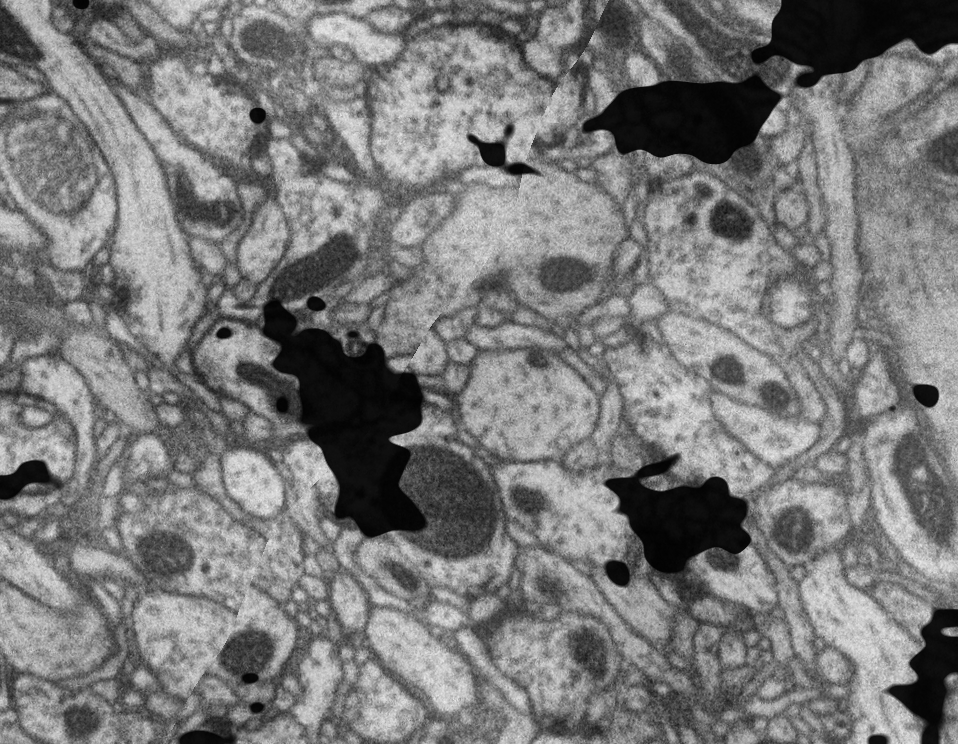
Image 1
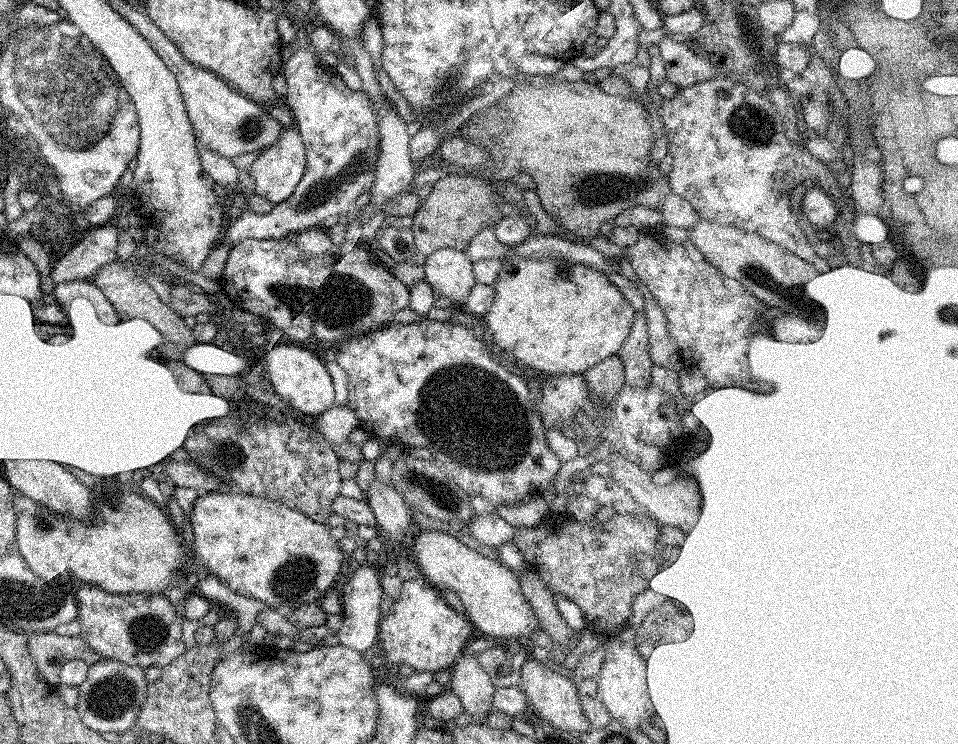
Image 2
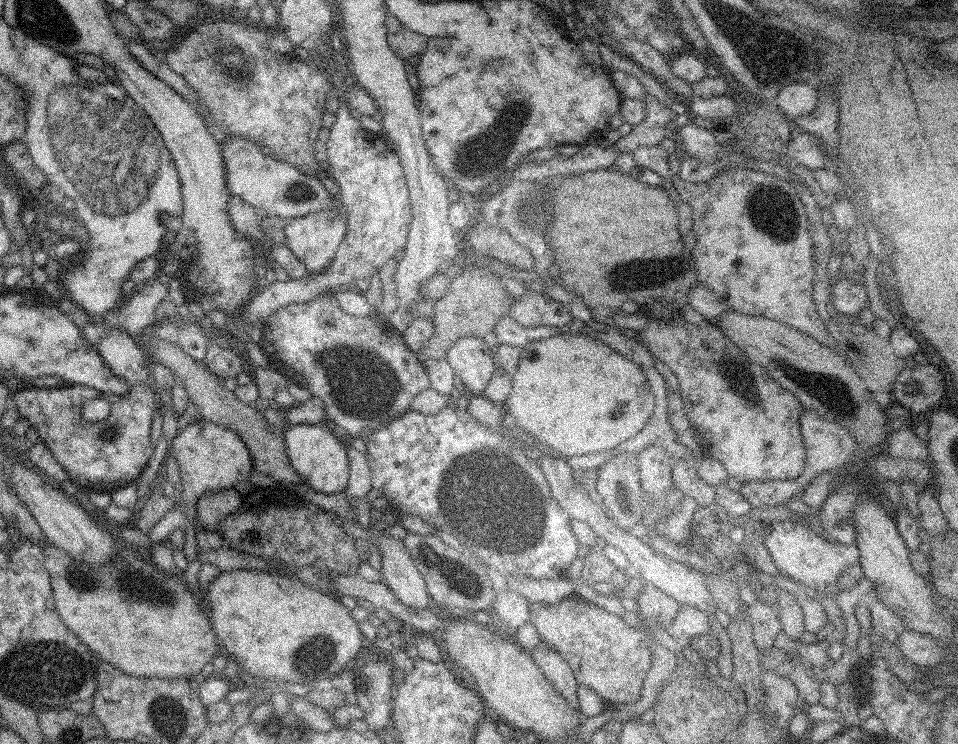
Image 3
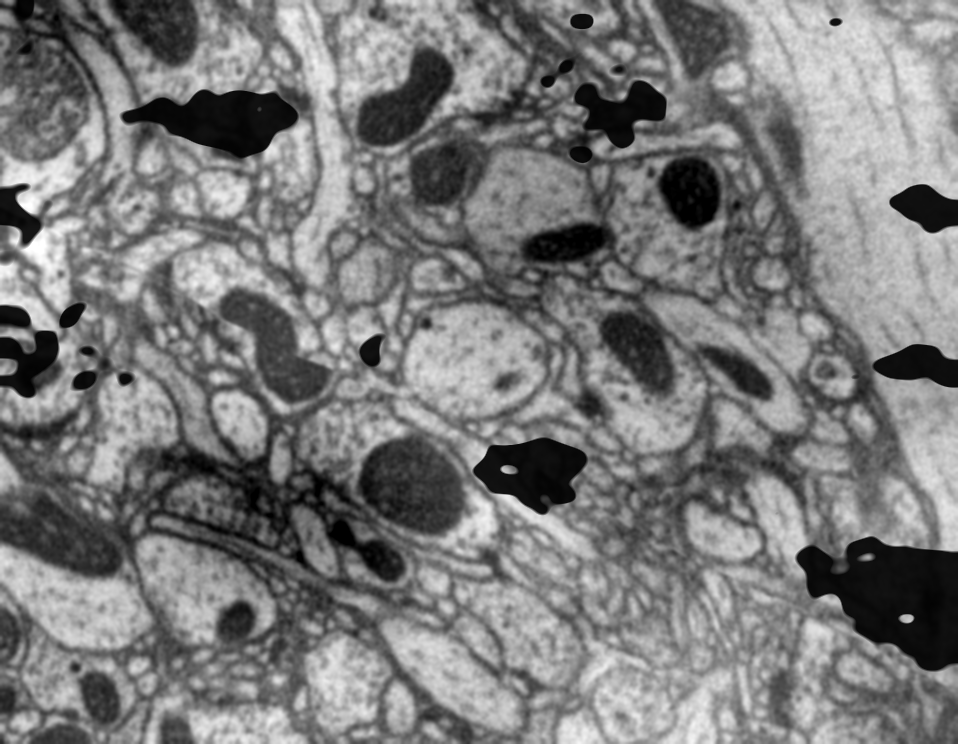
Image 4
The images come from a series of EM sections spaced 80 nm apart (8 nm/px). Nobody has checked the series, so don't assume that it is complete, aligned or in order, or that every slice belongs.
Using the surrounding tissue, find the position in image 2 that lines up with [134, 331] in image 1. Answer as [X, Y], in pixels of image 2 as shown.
[159, 255]

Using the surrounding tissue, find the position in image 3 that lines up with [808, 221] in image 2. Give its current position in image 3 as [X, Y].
[829, 309]

